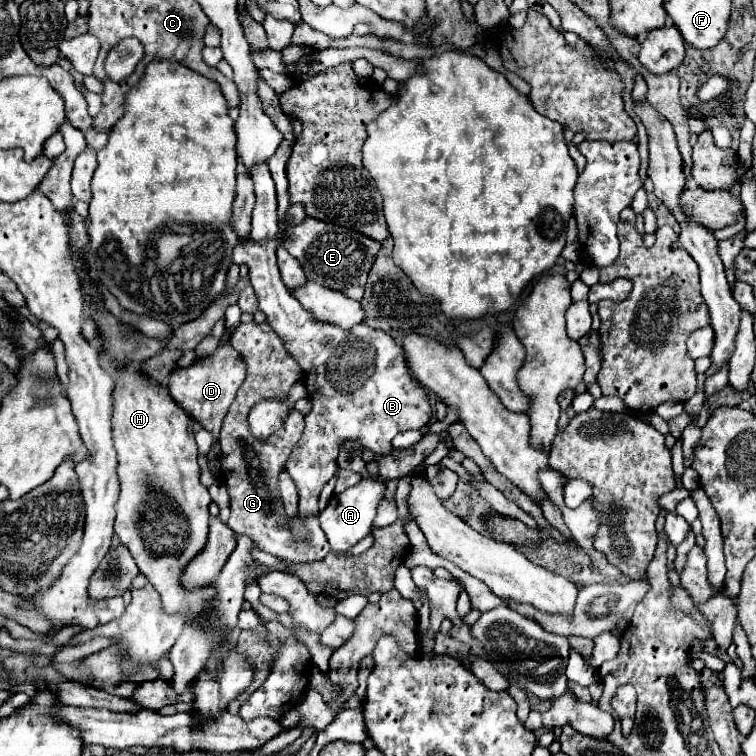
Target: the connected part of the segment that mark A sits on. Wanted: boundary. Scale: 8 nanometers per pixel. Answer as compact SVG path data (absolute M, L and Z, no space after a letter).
M364 479L352 489L334 495L328 503L328 507L320 513L320 527L330 543L330 549L334 553L346 553L350 547L354 547L362 537L366 537L372 529L372 521L376 517L378 503L384 497L384 479Z

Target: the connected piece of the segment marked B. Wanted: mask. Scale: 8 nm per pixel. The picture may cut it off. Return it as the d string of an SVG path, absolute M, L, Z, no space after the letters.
M238 239L234 247L234 263L248 265L250 285L254 291L260 289L260 311L268 317L268 323L282 339L286 351L306 375L312 409L306 415L306 429L286 463L286 471L298 487L298 513L312 515L312 511L318 513L318 495L324 483L336 473L338 447L344 441L360 441L362 447L386 455L392 451L392 439L400 431L422 429L430 421L432 409L428 405L426 389L422 389L410 375L404 361L404 349L396 345L390 335L364 323L354 325L352 329L342 329L334 323L316 319L300 307L280 279L276 247L276 239Z

